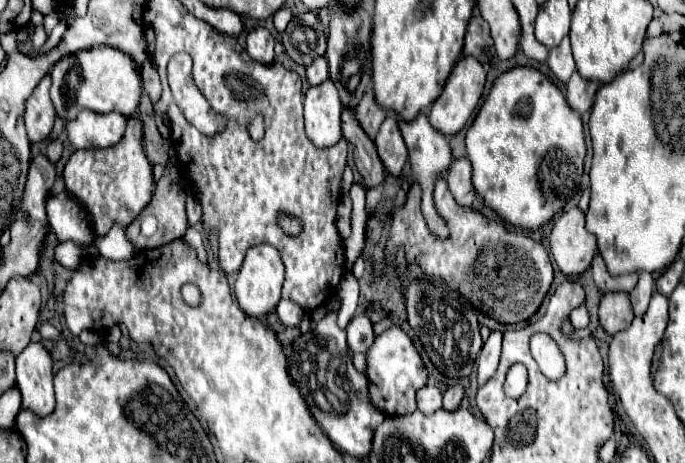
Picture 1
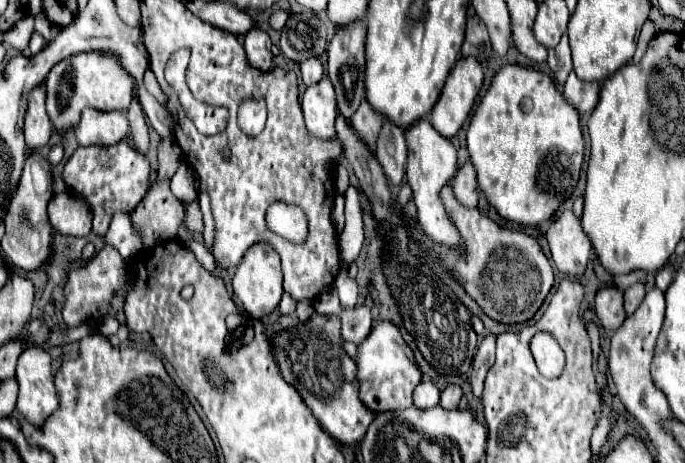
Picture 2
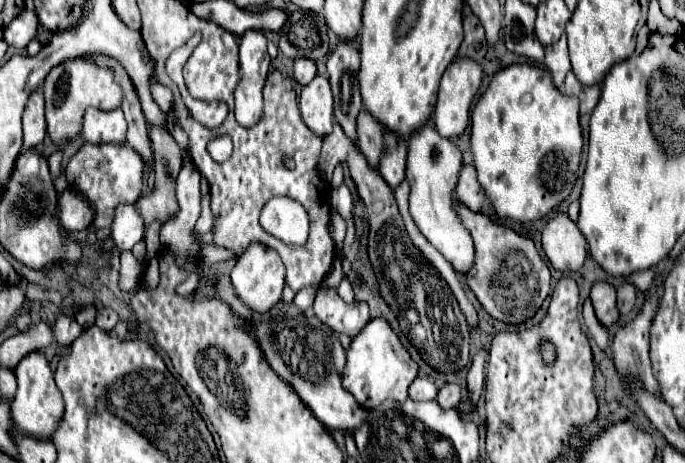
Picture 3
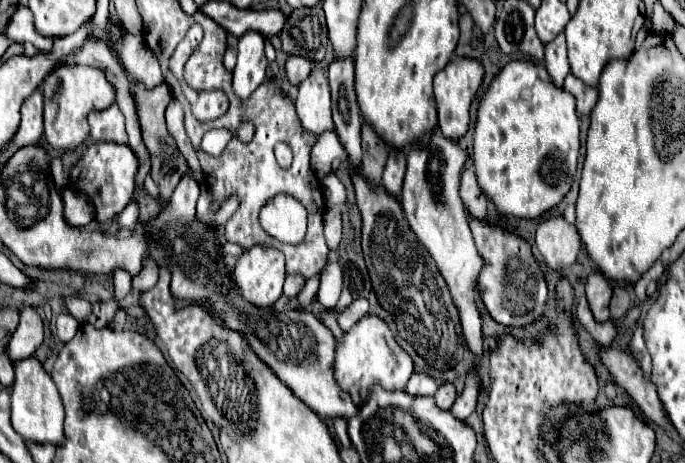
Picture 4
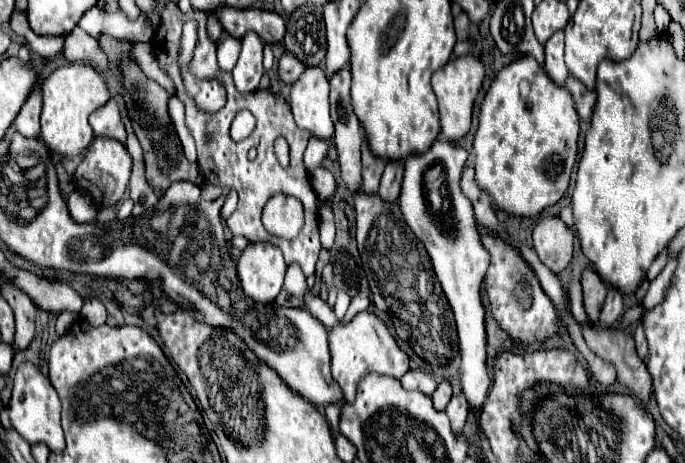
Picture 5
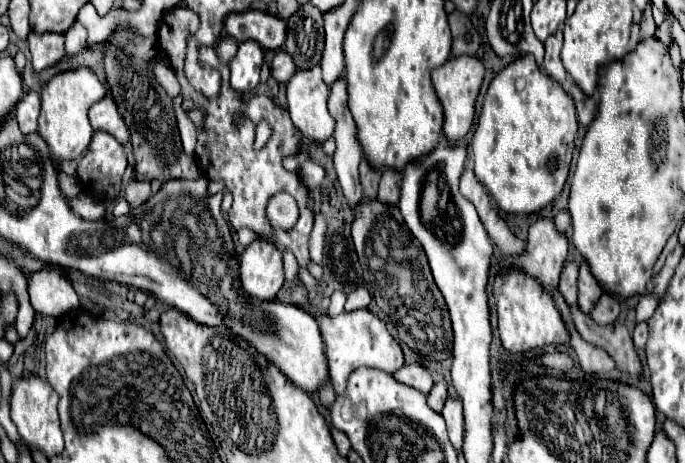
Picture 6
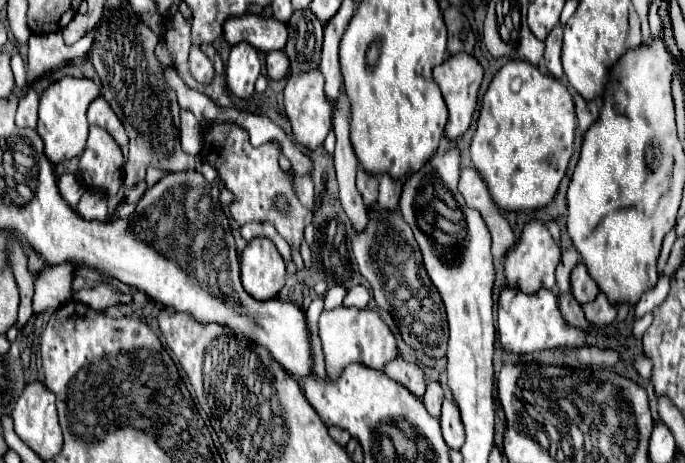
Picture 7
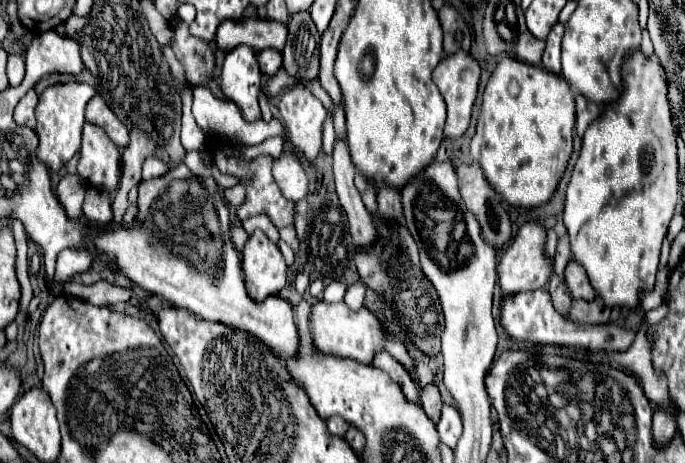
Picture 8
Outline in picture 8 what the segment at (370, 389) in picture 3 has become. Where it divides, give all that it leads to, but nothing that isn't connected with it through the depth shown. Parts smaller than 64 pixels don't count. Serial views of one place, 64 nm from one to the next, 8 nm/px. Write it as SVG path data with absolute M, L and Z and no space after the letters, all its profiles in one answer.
M318 300L318 302L312 302L308 322L310 322L310 332L318 350L336 352L338 356L348 356L362 364L368 364L368 356L372 356L376 348L382 350L380 326L376 324L376 314L372 314L366 308L360 308L358 312L354 312L344 302L326 304L324 300Z

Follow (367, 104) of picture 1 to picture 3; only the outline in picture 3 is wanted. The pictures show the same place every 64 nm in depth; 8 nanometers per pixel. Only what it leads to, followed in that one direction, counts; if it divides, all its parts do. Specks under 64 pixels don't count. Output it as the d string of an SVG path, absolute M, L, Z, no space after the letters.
M360 110L360 116L358 116L358 148L364 154L366 162L372 168L378 168L382 158L382 148L384 148L382 126L364 110Z

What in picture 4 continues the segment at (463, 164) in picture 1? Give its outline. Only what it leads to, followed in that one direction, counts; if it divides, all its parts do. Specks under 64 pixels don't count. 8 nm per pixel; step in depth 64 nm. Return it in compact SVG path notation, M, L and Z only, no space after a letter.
M466 168L462 172L462 186L460 186L460 196L464 200L464 206L468 208L470 216L476 220L486 220L488 216L488 198L482 192L482 188L476 182L474 168Z

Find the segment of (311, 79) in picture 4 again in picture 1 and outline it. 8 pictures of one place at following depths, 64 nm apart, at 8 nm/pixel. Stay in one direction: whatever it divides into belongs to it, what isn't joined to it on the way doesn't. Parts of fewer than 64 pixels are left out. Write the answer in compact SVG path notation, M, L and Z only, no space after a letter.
M326 80L320 86L312 86L304 94L304 118L308 138L320 146L336 144L340 136L340 98L336 86Z

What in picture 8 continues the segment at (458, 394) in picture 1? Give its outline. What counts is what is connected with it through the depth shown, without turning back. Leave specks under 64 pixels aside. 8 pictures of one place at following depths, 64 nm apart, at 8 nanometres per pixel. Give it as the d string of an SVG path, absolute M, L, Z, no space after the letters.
M428 384L428 386L422 388L420 404L422 404L426 416L436 424L440 420L440 412L442 412L442 398L440 398L436 384Z

